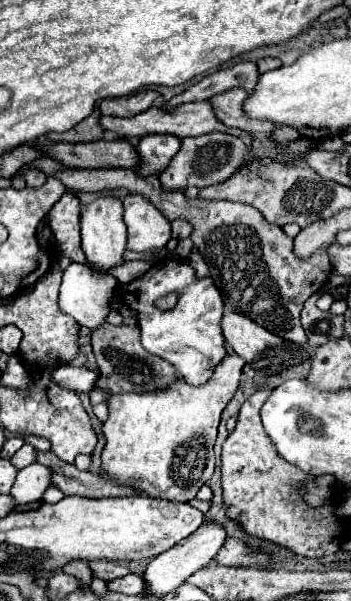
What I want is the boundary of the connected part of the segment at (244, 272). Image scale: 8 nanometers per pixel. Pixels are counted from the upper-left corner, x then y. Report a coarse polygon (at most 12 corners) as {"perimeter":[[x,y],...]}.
{"perimeter":[[30,166],[68,190],[126,188],[188,220],[224,310],[306,342],[300,312],[328,284],[256,208],[188,198],[132,168]]}

